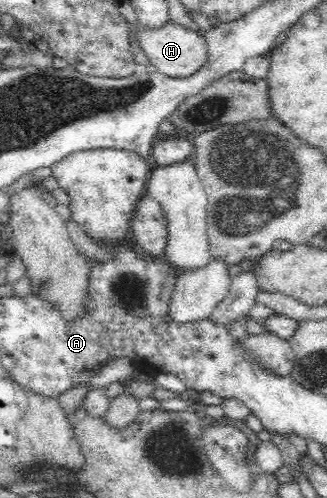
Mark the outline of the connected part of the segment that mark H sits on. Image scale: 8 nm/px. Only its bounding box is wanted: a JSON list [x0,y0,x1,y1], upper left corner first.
[136,21,206,78]

